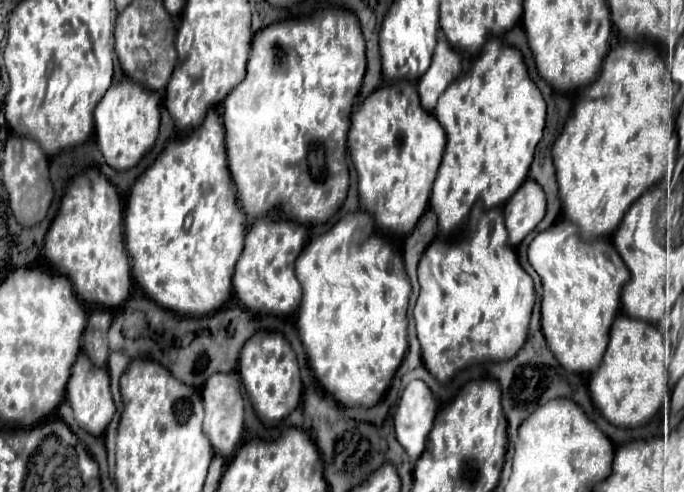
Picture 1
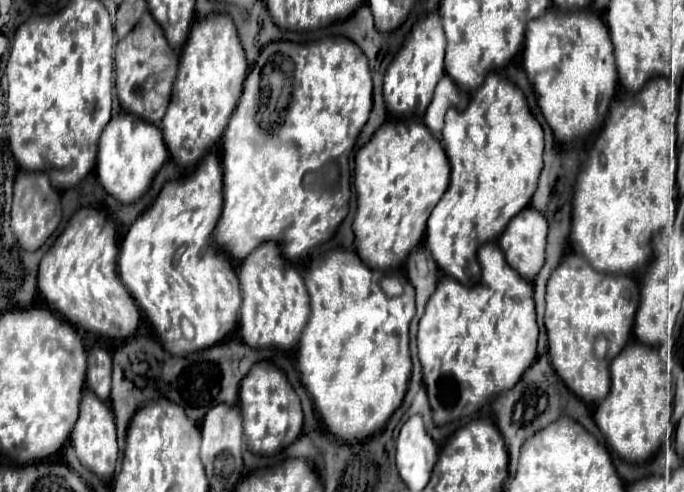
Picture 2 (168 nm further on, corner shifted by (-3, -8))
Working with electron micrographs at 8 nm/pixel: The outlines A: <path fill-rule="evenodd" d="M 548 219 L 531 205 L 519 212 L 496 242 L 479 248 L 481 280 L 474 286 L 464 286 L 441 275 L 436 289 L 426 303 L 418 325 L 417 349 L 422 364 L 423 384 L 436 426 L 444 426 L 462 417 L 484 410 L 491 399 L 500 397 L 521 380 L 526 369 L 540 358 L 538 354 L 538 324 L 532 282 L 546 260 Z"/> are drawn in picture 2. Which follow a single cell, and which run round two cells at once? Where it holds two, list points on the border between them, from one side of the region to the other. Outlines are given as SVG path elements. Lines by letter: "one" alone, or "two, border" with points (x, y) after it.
A: two, border (496, 242), (506, 262), (519, 275), (531, 283)

